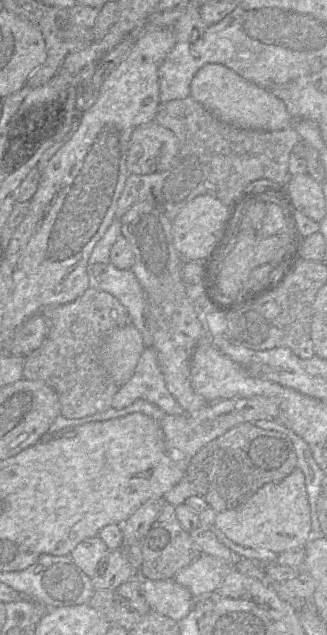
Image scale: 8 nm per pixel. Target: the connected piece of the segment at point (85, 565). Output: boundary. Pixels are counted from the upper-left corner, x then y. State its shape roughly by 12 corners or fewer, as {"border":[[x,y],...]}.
{"border":[[99,536],[80,542],[74,563],[91,579],[110,549]]}

